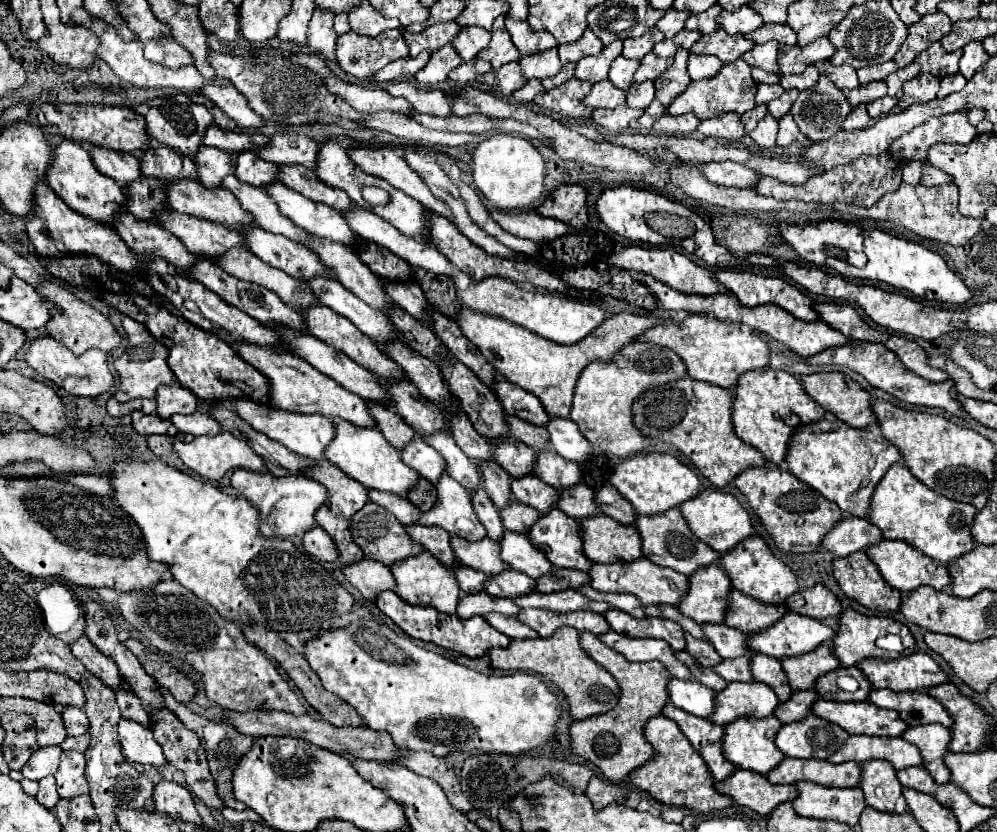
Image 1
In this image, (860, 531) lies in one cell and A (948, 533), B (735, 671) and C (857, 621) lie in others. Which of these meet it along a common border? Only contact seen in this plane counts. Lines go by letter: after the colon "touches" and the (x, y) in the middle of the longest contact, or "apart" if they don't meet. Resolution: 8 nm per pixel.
A: touches (876, 527)
B: apart
C: apart

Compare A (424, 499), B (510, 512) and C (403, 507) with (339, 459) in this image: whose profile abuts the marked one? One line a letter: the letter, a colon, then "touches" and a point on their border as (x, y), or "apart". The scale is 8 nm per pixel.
A: touches (411, 487)
B: apart
C: touches (387, 492)

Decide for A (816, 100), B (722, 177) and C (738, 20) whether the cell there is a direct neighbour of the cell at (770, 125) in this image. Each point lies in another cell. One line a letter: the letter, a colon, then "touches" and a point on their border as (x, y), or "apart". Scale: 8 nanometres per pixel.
A: apart
B: apart
C: apart

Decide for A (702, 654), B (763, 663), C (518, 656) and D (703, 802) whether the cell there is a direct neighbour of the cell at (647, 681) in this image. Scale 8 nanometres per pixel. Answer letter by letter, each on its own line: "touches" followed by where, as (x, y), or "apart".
A: apart
B: apart
C: touches (607, 671)
D: touches (648, 742)

